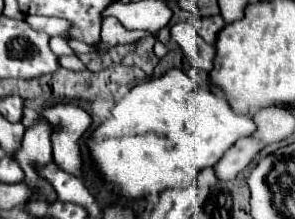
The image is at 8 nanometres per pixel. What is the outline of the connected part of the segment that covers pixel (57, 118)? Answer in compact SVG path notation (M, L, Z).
M52 105L41 109L54 127L54 161L74 175L80 175L80 149L78 139L90 127L90 115L76 105Z

